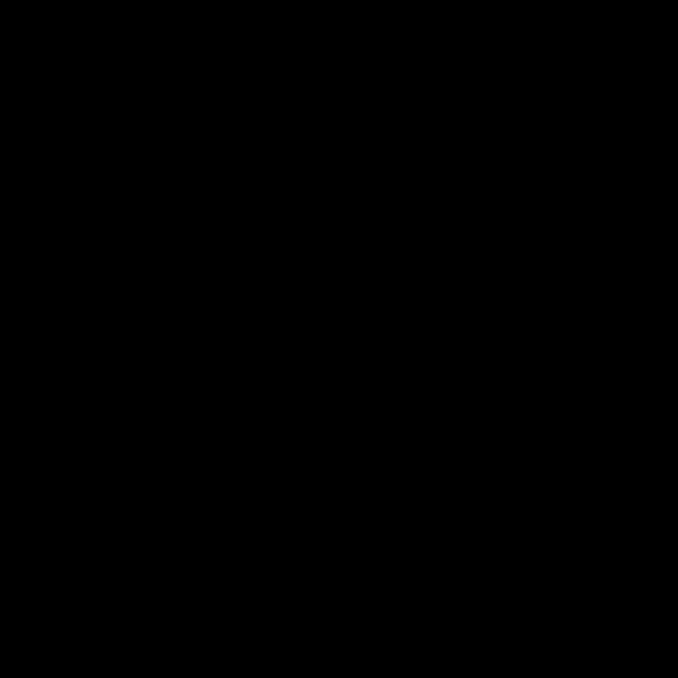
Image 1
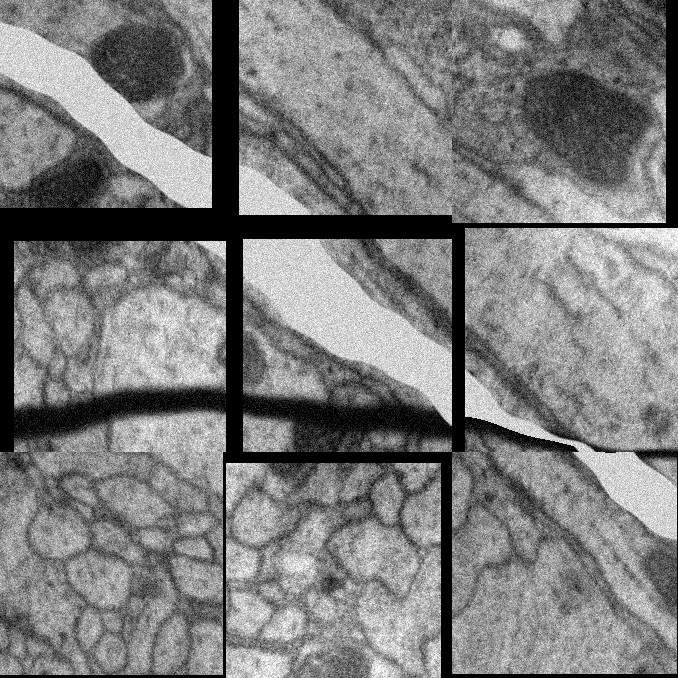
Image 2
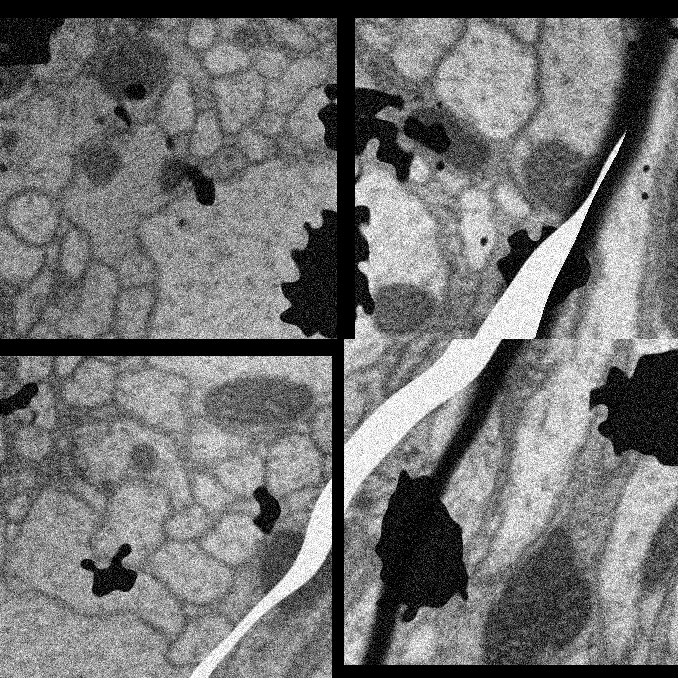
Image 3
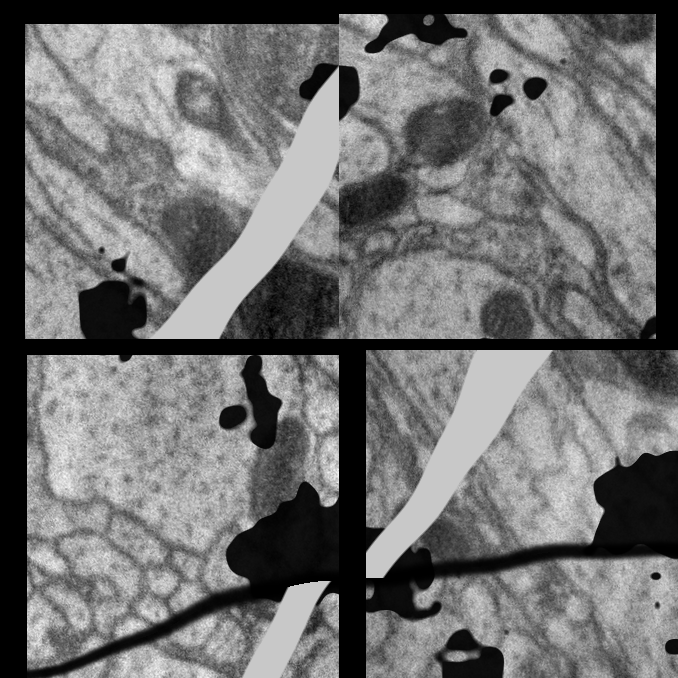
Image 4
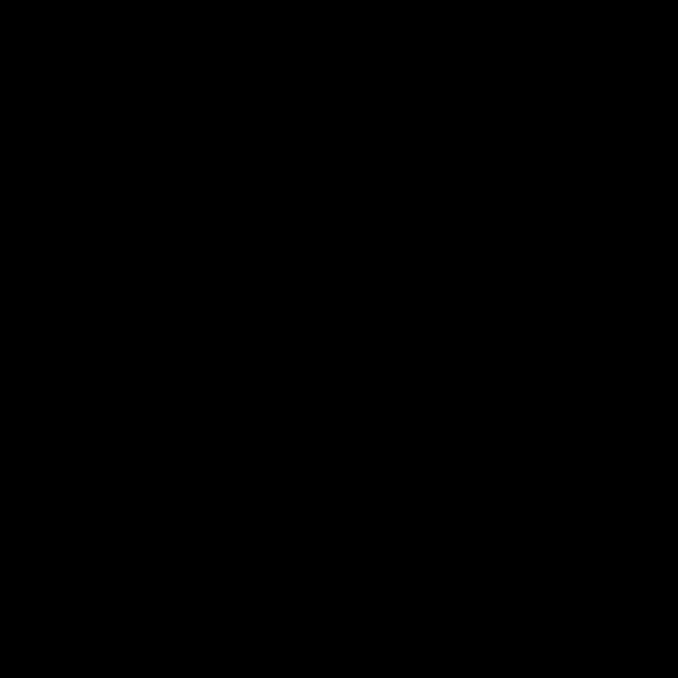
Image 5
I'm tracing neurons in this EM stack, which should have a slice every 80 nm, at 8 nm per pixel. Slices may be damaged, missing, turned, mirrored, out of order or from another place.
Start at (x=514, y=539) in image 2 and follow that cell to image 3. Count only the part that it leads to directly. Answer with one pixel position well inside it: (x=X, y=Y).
(x=206, y=638)

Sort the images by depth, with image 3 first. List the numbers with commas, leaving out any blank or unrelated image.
3, 4, 2

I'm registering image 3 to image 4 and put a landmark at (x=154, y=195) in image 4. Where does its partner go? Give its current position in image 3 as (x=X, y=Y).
(x=600, y=471)

